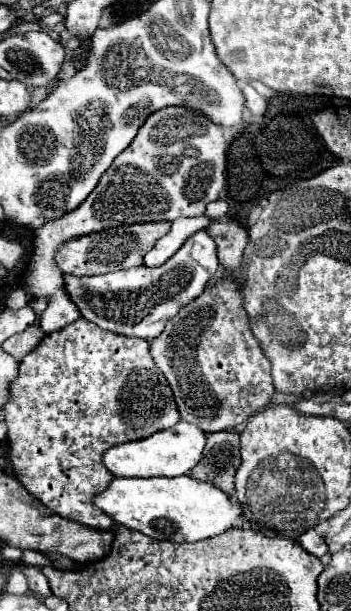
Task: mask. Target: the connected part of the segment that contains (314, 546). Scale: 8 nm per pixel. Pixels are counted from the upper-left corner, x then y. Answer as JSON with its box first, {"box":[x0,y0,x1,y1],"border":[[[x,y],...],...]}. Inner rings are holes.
{"box":[296,529,328,559],"border":[[[308,529],[306,533],[302,533],[296,543],[302,545],[302,549],[306,549],[314,557],[320,557],[322,559],[324,555],[328,555],[328,545],[326,545],[324,537],[320,537],[314,529]]]}

